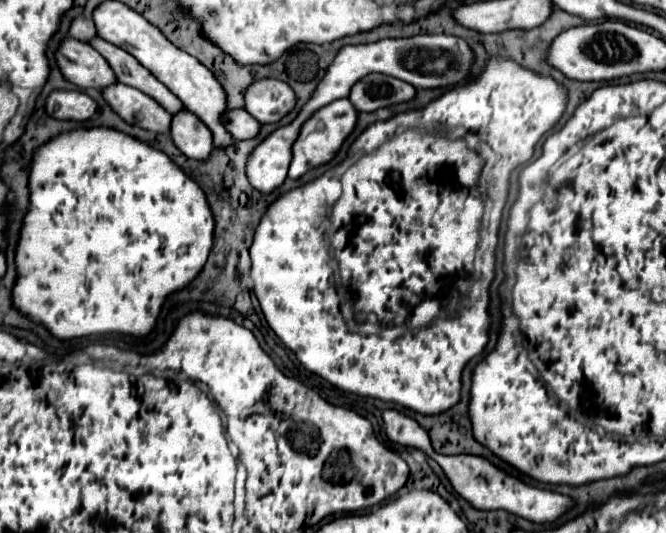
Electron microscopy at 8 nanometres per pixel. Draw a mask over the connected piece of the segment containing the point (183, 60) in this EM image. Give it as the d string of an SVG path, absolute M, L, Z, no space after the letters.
M102 2L94 10L94 24L98 28L100 38L130 52L144 68L148 68L162 84L166 84L166 88L170 88L170 92L174 92L174 96L178 96L182 100L182 104L188 112L192 112L204 124L208 124L208 128L214 136L216 148L222 150L234 142L234 138L226 132L226 128L222 124L222 116L228 110L226 92L206 66L202 66L194 56L190 56L184 50L170 44L166 40L166 36L162 36L162 32L156 26L152 26L148 20L142 20L142 16L138 12L130 10L122 2Z

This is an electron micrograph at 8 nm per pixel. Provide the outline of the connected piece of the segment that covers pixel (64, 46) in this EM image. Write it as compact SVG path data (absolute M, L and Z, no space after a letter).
M66 38L56 52L56 60L64 78L78 88L104 90L118 82L110 64L94 48L90 48L90 44L80 40Z

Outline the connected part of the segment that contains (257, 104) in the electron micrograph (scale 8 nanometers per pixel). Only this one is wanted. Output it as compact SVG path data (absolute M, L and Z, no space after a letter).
M274 78L254 82L246 90L246 112L250 112L260 124L274 124L282 120L296 106L294 90Z

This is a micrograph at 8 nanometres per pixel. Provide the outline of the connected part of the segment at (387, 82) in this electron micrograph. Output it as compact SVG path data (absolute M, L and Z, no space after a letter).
M370 74L354 84L350 92L350 102L358 112L374 112L400 102L410 102L416 98L416 88L398 78L384 74Z

